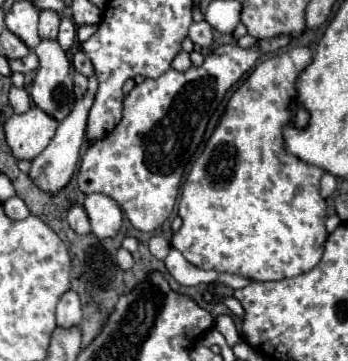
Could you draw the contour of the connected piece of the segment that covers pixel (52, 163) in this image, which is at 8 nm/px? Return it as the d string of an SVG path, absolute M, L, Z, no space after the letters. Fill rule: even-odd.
M91 77L89 79L89 89L85 93L83 99L79 99L71 111L71 115L67 119L63 119L59 123L59 129L55 133L55 137L51 139L51 143L47 145L47 149L43 149L43 153L39 153L39 157L35 157L31 161L31 169L29 169L29 177L31 181L43 189L49 195L57 195L63 187L67 187L67 183L71 181L75 169L77 169L77 161L79 161L79 153L81 153L81 145L85 141L85 125L87 125L87 115L89 109L93 105L93 97L97 91L97 79Z

